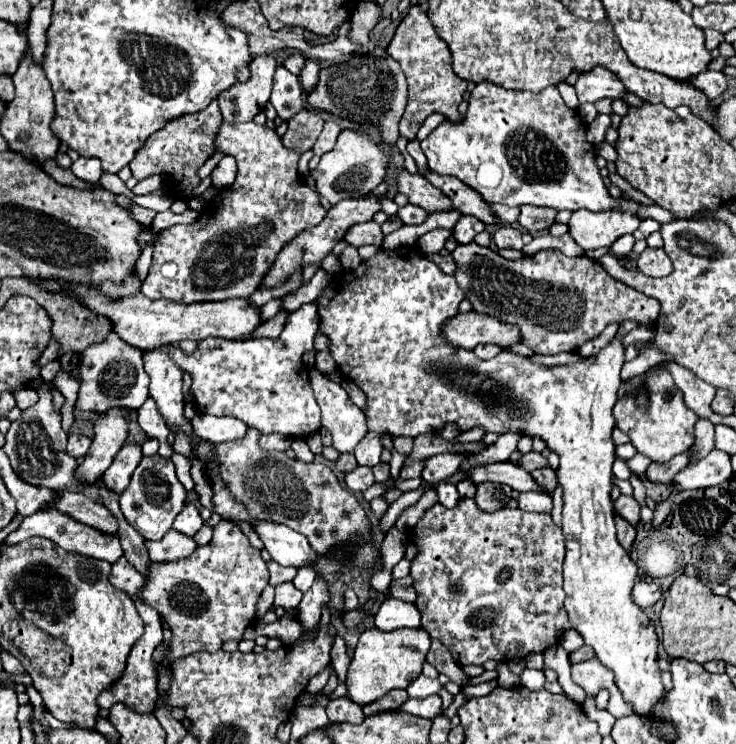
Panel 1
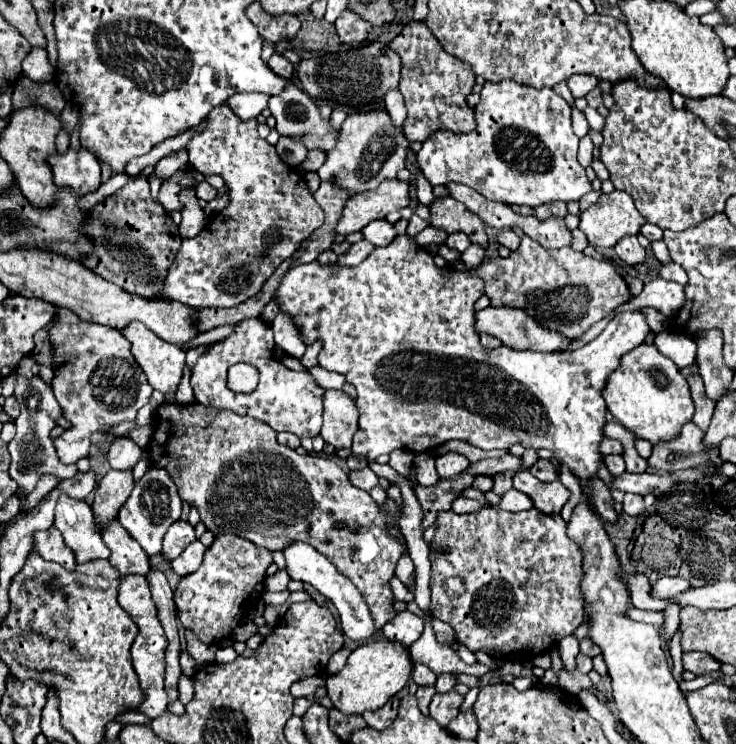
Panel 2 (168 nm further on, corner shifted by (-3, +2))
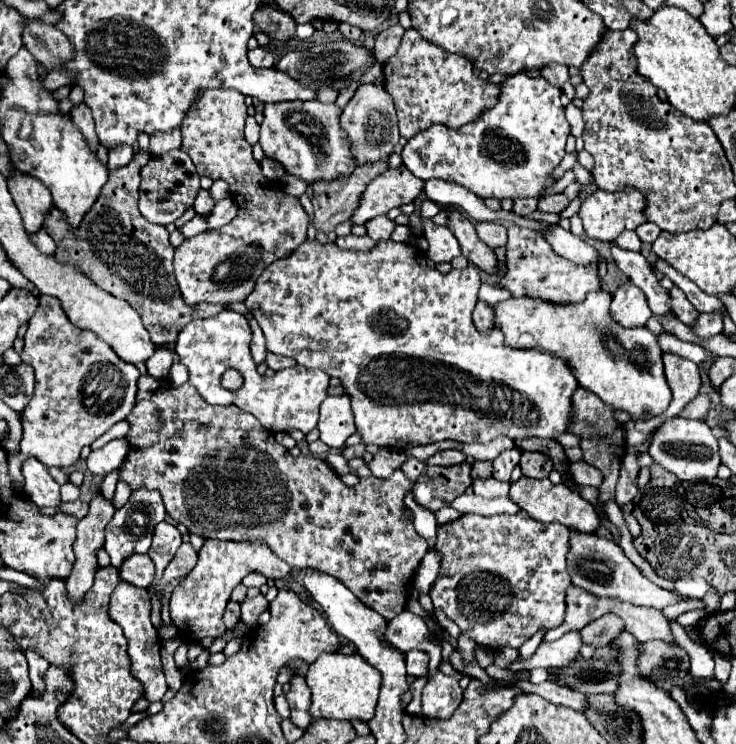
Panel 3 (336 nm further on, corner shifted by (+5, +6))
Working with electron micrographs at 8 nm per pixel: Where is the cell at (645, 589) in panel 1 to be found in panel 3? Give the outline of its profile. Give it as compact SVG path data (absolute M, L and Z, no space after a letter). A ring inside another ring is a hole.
M680 578L680 580L674 580L672 584L674 584L676 592L680 592L682 596L690 596L690 598L702 598L710 588L710 584L704 578L700 578L700 580L698 578Z

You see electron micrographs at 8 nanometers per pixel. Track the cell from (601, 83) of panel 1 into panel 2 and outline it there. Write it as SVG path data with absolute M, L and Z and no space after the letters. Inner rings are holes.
M580 74L580 76L572 76L566 80L570 92L574 98L584 98L592 88L598 86L598 78L592 78L588 74Z

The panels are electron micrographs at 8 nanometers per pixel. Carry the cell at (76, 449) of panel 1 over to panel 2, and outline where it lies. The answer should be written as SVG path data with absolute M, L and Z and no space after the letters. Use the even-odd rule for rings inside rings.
M58 308L56 322L48 328L48 340L52 346L52 390L60 398L62 416L72 422L56 440L54 448L62 464L76 464L80 458L88 456L92 434L108 432L120 422L132 422L136 412L148 404L154 388L148 384L146 374L136 366L130 354L128 340L114 328L84 322L74 312ZM56 364L56 368L54 368ZM98 370L118 370L118 372L98 372ZM110 374L110 376L106 376ZM80 418L80 422L76 422Z

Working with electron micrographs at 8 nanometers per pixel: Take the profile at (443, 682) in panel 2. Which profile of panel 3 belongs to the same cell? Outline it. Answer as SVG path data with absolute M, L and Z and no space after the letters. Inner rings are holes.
M402 610L394 620L388 622L386 638L400 652L408 652L416 648L416 650L424 650L426 654L430 654L428 676L433 676L440 670L442 646L430 638L426 622L420 616L408 610Z

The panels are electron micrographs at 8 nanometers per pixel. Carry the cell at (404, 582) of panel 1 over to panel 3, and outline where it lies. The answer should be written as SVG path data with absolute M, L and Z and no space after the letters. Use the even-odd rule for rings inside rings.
M462 462L460 466L448 468L428 466L412 486L414 500L432 512L440 510L442 506L448 506L448 498L464 494L464 488L472 484L470 468L470 462Z

